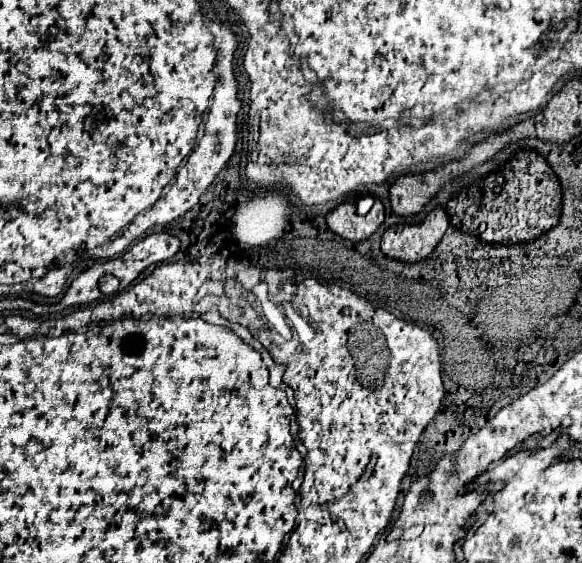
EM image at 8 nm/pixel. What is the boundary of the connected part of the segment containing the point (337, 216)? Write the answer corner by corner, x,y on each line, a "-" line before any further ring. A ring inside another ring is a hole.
375,198
375,203
366,216
358,216
352,202
340,204
326,216
328,228
350,242
368,240
384,222
384,206

